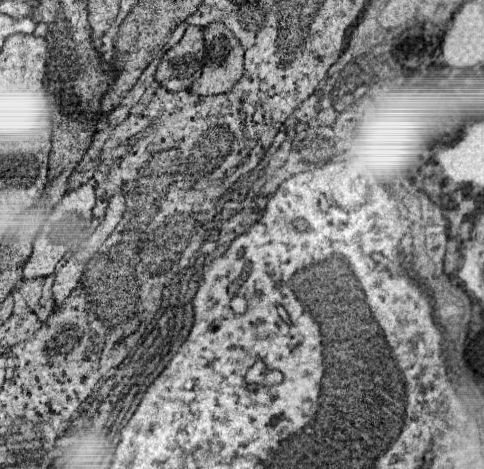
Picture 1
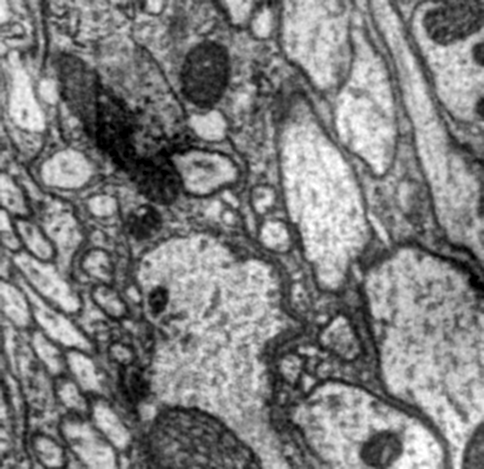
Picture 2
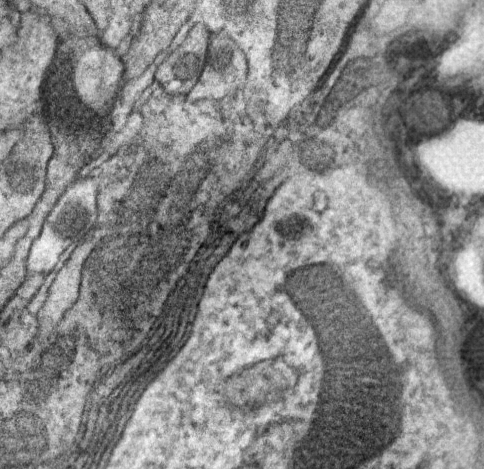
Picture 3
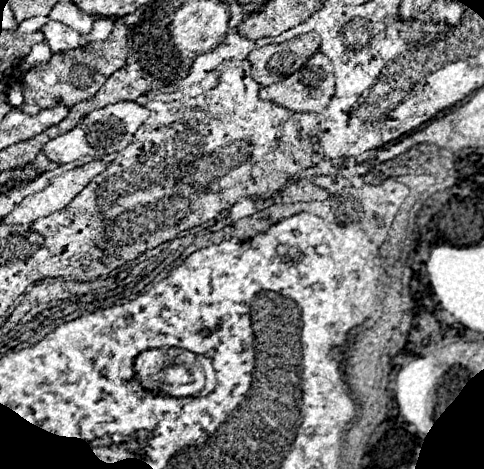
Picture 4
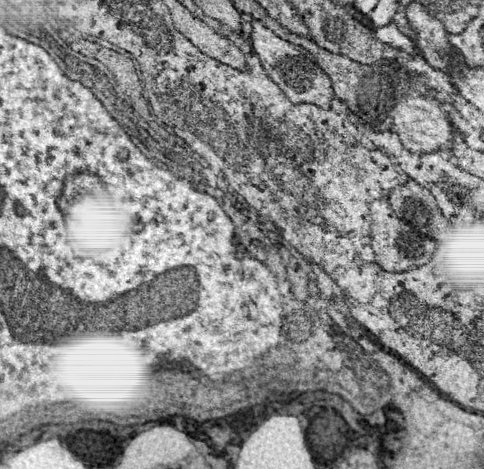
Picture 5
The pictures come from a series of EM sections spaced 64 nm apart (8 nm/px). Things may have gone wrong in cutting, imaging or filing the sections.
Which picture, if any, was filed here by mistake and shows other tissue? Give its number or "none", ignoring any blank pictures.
2

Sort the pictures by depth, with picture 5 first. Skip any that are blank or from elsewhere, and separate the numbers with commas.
5, 4, 3, 1

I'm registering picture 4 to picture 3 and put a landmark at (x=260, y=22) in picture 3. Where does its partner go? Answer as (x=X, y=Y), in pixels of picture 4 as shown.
(x=367, y=62)

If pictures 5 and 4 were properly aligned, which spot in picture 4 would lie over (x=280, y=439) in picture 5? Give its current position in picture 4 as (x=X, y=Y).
(x=447, y=268)

